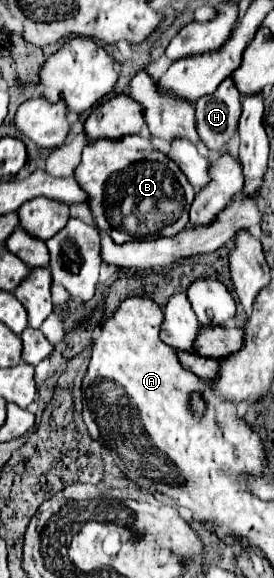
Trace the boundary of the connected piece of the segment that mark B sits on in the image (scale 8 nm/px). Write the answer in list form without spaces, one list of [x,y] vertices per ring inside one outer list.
[[[140,135],[126,137],[126,141],[96,141],[84,147],[76,181],[90,195],[90,209],[100,231],[108,233],[116,245],[138,239],[174,237],[186,229],[188,209],[196,191],[210,181],[210,163],[190,141],[172,141],[168,157]]]

